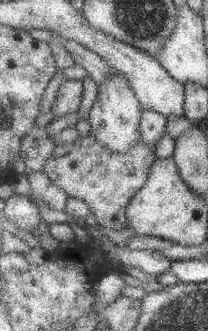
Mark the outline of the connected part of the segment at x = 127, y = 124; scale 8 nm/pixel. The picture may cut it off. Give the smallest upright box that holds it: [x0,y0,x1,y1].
[89,74,142,153]

